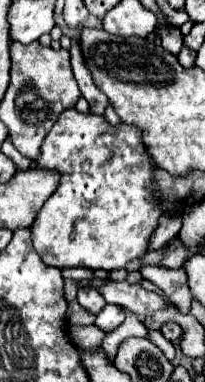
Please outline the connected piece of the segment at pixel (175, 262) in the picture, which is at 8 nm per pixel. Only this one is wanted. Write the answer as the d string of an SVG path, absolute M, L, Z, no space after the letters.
M177 238L177 240L169 242L167 252L165 252L163 260L161 260L161 266L165 266L165 268L181 268L185 264L185 260L187 260L187 248Z

